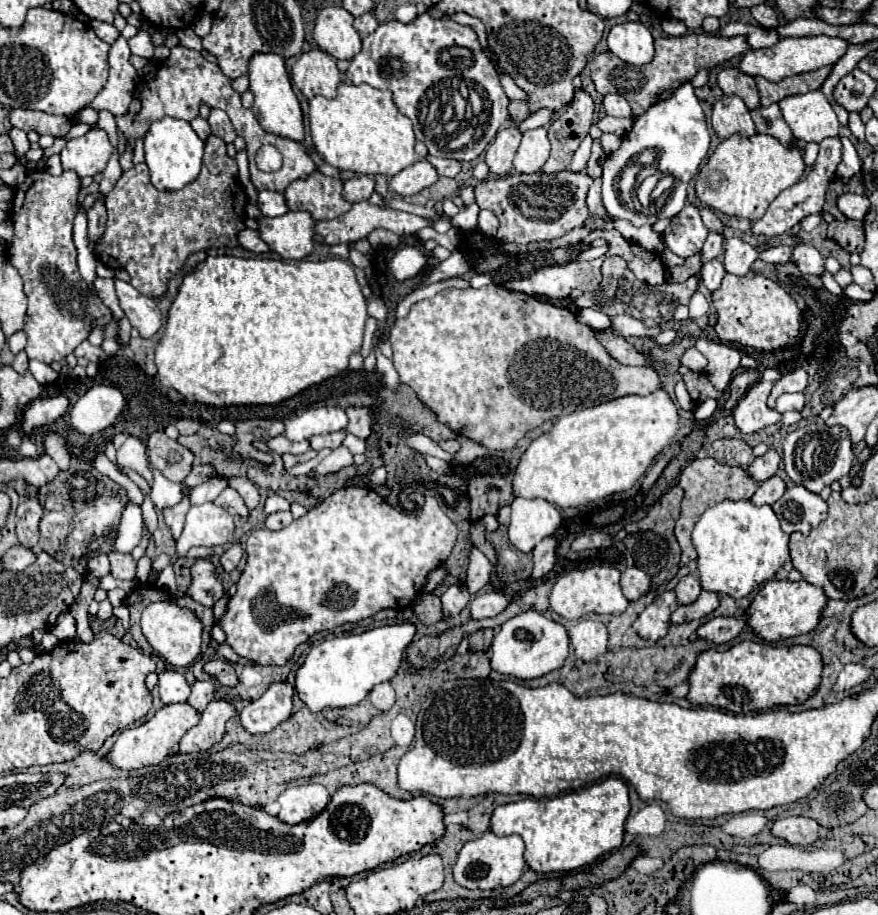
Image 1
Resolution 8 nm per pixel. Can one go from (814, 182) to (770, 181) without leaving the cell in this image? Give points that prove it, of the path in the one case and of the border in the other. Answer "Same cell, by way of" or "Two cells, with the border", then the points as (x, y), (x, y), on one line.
Two cells, with the border (755, 221), (760, 220), (764, 216), (768, 206), (786, 188), (790, 188), (790, 186), (793, 186), (800, 180)

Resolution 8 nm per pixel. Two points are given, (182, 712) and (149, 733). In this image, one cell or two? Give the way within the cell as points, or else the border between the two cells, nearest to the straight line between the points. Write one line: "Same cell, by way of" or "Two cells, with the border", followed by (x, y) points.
Same cell, by way of (164, 720)

